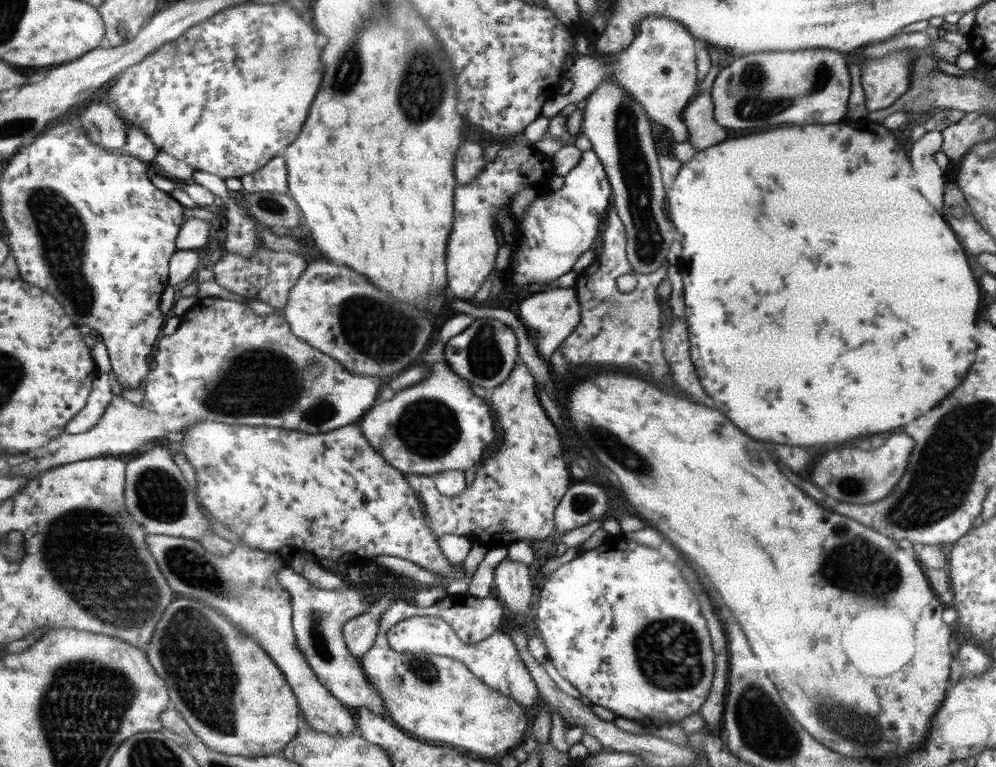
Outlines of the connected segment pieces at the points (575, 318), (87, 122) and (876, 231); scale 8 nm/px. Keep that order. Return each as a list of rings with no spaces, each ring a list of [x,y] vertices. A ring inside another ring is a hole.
[[[567,286],[566,288],[556,288],[548,291],[537,293],[527,293],[524,300],[520,302],[518,310],[519,320],[525,328],[536,330],[536,350],[539,356],[546,360],[552,356],[552,352],[560,347],[570,333],[578,326],[581,319],[580,305],[576,296],[575,287]]]
[[[90,104],[79,119],[80,126],[92,144],[109,151],[123,150],[129,124],[110,106]]]
[[[846,120],[846,122],[836,124],[806,124],[806,126],[794,126],[794,128],[780,128],[780,130],[772,130],[772,132],[764,132],[764,134],[754,134],[754,136],[748,136],[748,138],[732,138],[732,140],[724,140],[699,150],[688,162],[681,163],[679,174],[676,175],[672,188],[667,189],[668,216],[674,224],[674,228],[678,230],[678,234],[682,234],[682,238],[679,236],[678,239],[684,246],[682,248],[684,252],[682,252],[676,268],[680,271],[682,280],[684,280],[684,298],[686,298],[686,314],[688,314],[686,322],[688,322],[688,330],[690,330],[692,364],[696,366],[696,374],[698,374],[700,384],[704,386],[708,394],[712,394],[710,398],[714,400],[716,408],[724,416],[728,416],[728,420],[732,420],[732,424],[736,424],[744,434],[748,434],[756,440],[768,440],[768,442],[786,444],[786,446],[836,448],[838,444],[846,444],[846,442],[856,440],[856,438],[866,436],[866,434],[896,430],[900,426],[906,426],[914,418],[920,418],[920,416],[928,414],[928,410],[932,410],[940,400],[944,400],[964,380],[968,368],[974,362],[976,346],[978,346],[978,342],[976,342],[976,314],[978,314],[978,302],[980,302],[978,282],[972,276],[972,270],[970,270],[964,248],[960,246],[960,242],[954,236],[950,226],[944,222],[943,215],[934,210],[926,202],[926,198],[920,196],[920,192],[916,188],[912,188],[912,184],[910,184],[910,176],[914,174],[912,164],[910,164],[904,150],[898,145],[898,141],[894,142],[894,136],[892,136],[892,144],[890,143],[890,136],[892,136],[891,132],[888,132],[884,126],[876,124],[876,142],[874,142],[872,132],[866,132],[863,126]]]

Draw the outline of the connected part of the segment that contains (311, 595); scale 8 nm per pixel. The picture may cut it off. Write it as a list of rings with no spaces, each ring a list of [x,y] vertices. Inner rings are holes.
[[[288,566],[280,568],[276,577],[280,587],[289,593],[293,611],[293,633],[297,638],[296,646],[312,667],[320,684],[348,708],[366,707],[387,718],[383,698],[370,685],[361,667],[361,661],[352,656],[343,637],[343,626],[348,620],[367,612],[367,608],[372,604],[367,602],[368,598],[363,590],[358,589],[352,582],[342,583],[338,590],[320,590],[290,570]]]

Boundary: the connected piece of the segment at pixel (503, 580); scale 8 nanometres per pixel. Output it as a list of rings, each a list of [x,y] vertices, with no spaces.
[[[505,558],[494,570],[494,582],[499,592],[499,600],[513,614],[532,612],[532,592],[534,584],[528,566],[522,562],[512,562]]]

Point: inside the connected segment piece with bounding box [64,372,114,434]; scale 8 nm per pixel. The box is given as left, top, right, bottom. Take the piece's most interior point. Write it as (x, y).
(101, 394)

